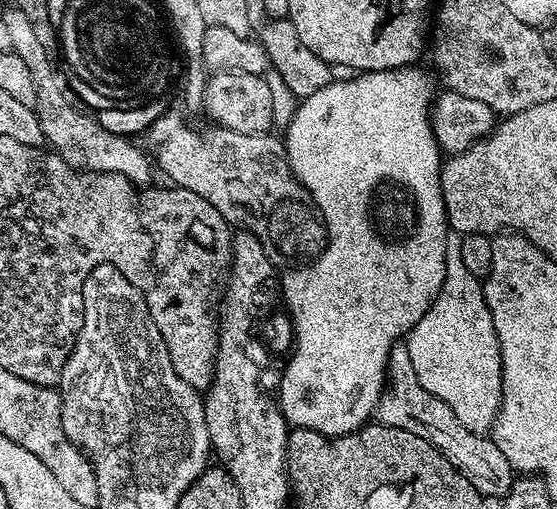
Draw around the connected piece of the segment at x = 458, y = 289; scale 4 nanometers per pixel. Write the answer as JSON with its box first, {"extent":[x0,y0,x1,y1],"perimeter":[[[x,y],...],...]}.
{"extent":[407,236,501,435],"perimeter":[[[457,236],[446,241],[445,282],[437,293],[437,299],[430,304],[428,312],[409,331],[407,345],[419,384],[423,384],[423,388],[427,388],[431,396],[443,400],[443,404],[447,404],[447,408],[455,412],[463,428],[473,434],[484,435],[492,431],[497,409],[501,407],[501,353],[482,283],[464,267],[463,256],[460,255],[461,241]]]}

